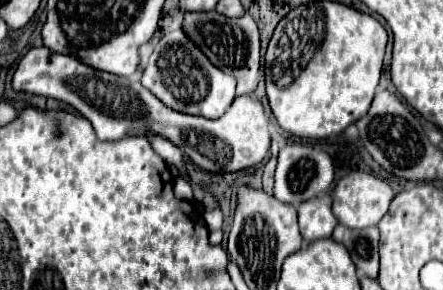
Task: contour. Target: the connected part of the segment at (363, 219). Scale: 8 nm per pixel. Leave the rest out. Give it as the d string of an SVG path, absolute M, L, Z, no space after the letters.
M350 172L342 180L338 180L338 184L334 186L332 212L342 226L352 228L352 230L362 230L362 228L376 226L382 220L392 198L394 198L394 192L388 186L388 182L374 178L368 172Z

